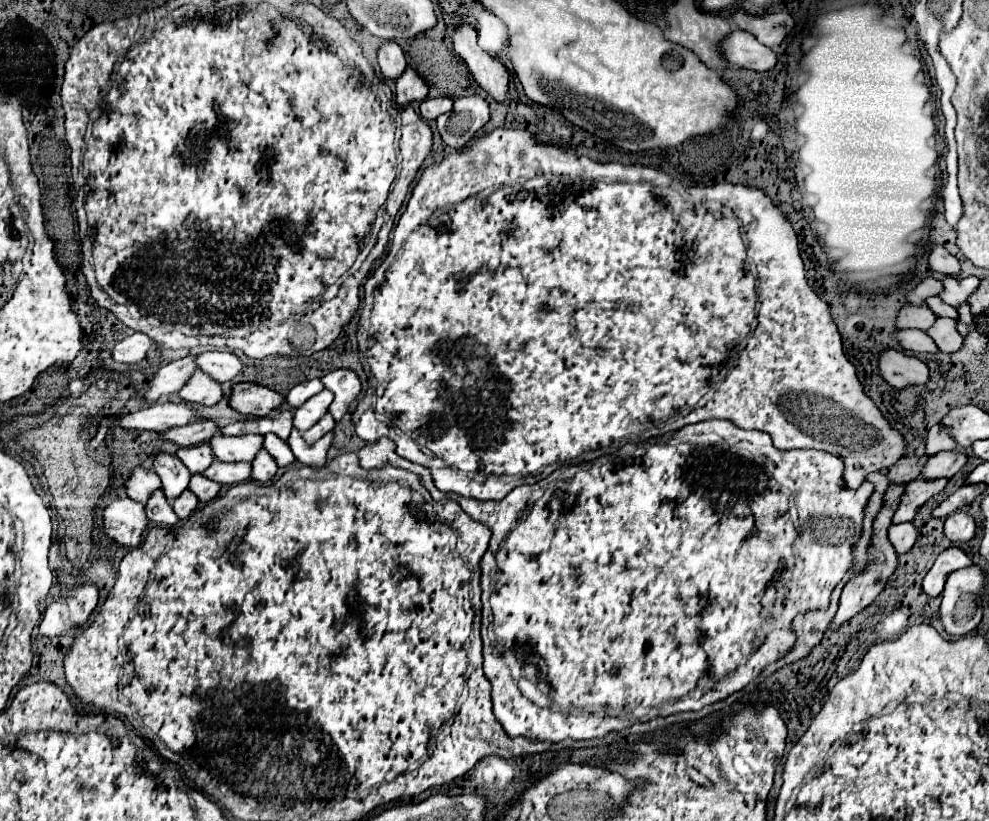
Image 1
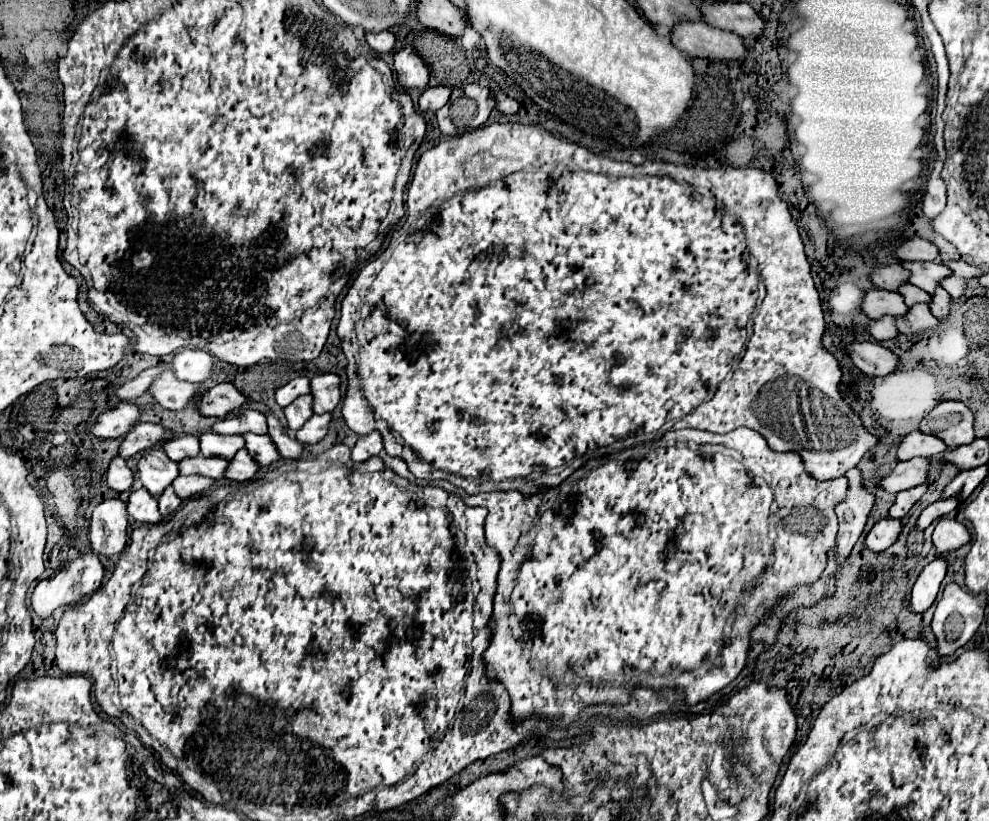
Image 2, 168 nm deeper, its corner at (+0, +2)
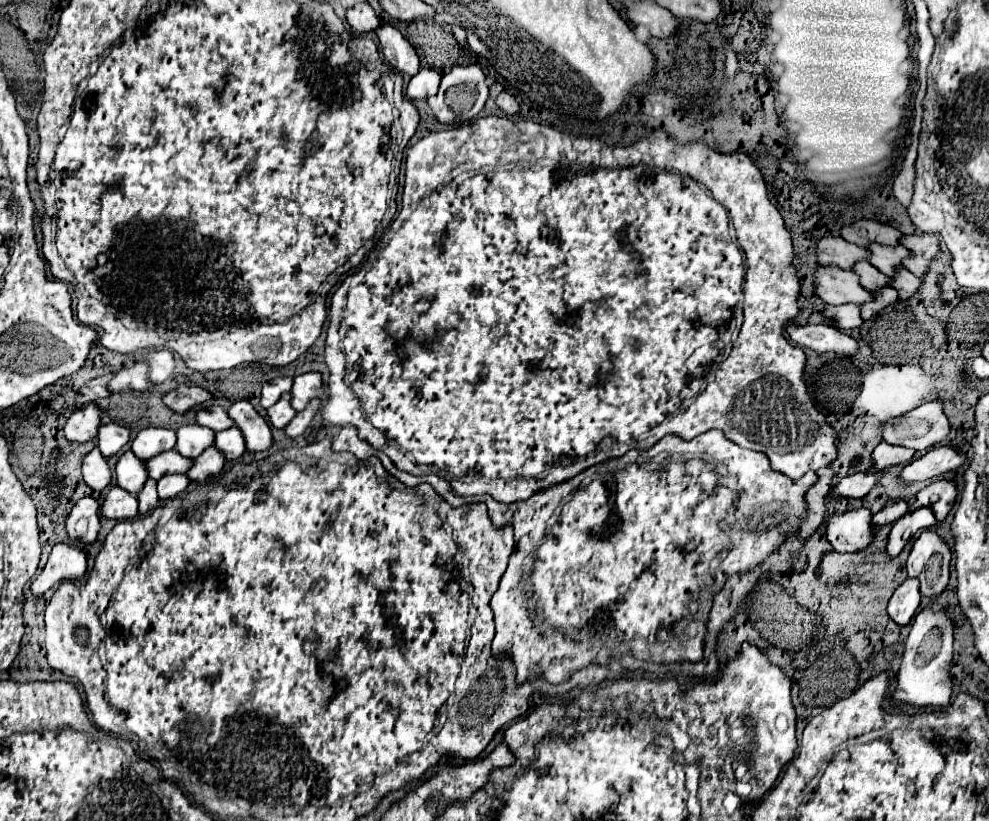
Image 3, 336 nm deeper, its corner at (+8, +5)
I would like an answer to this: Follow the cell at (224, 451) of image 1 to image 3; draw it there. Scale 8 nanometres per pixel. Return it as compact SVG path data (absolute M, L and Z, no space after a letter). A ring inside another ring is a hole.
M187 424L177 430L177 452L181 452L187 458L199 456L199 452L205 452L205 448L215 446L215 432L211 428L203 428L199 424Z

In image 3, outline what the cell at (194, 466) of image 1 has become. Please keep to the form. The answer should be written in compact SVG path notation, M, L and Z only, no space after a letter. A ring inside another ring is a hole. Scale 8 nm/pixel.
M143 428L135 440L131 442L131 450L135 456L149 460L151 456L157 456L159 452L167 452L175 448L175 430L171 428Z

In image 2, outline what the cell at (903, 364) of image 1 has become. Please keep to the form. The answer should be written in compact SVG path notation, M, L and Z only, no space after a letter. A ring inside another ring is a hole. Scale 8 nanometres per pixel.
M871 341L851 343L845 347L845 353L863 373L871 377L883 377L899 365L899 359L889 349Z

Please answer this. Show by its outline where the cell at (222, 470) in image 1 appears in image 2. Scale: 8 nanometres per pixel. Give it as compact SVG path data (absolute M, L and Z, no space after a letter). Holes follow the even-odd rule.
M197 455L179 461L179 475L203 475L211 479L223 479L225 469L227 469L227 461L215 457Z

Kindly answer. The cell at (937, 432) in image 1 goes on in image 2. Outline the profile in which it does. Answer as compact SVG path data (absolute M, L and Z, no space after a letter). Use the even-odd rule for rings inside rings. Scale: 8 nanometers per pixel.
M919 431L909 433L903 437L903 441L897 447L897 461L909 461L913 457L931 457L943 453L947 447L941 439L935 439L933 435L923 435Z

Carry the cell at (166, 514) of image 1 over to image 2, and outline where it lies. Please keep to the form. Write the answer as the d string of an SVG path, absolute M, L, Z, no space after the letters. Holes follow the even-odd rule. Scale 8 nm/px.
M135 485L131 489L129 501L127 501L127 515L133 517L139 523L147 523L147 525L155 525L161 521L155 497L149 495L149 491L141 485Z

